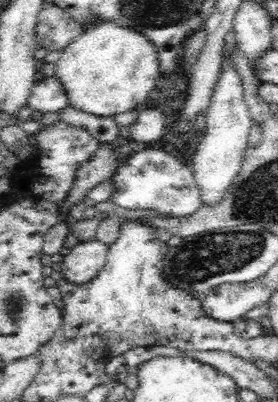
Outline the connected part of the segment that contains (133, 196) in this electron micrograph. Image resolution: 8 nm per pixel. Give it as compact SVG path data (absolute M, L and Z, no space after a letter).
M159 149L135 152L111 177L113 195L108 200L128 209L151 209L161 217L191 217L204 205L192 168L180 160Z

